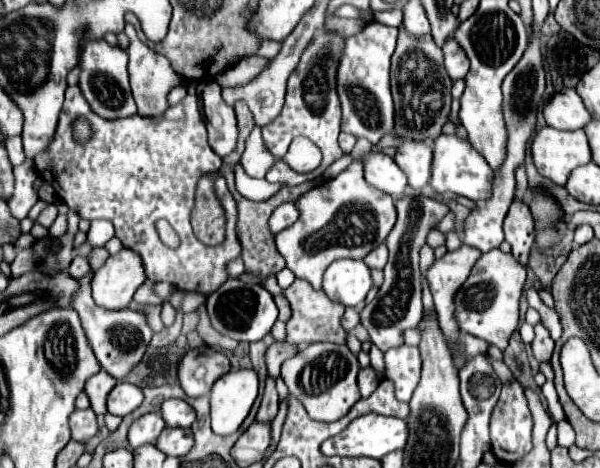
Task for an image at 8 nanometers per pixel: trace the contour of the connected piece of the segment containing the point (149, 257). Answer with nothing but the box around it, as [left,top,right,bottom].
[35,87,241,297]

